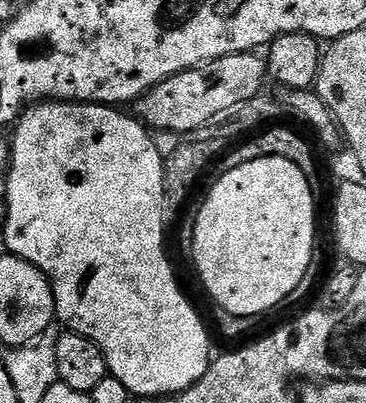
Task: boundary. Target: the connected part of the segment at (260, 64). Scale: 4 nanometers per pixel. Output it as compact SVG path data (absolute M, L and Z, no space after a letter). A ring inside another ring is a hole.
M254 52L232 54L160 82L137 101L136 116L151 130L192 134L217 116L225 116L236 102L259 96L263 91L262 83L267 80L266 61L261 55Z

